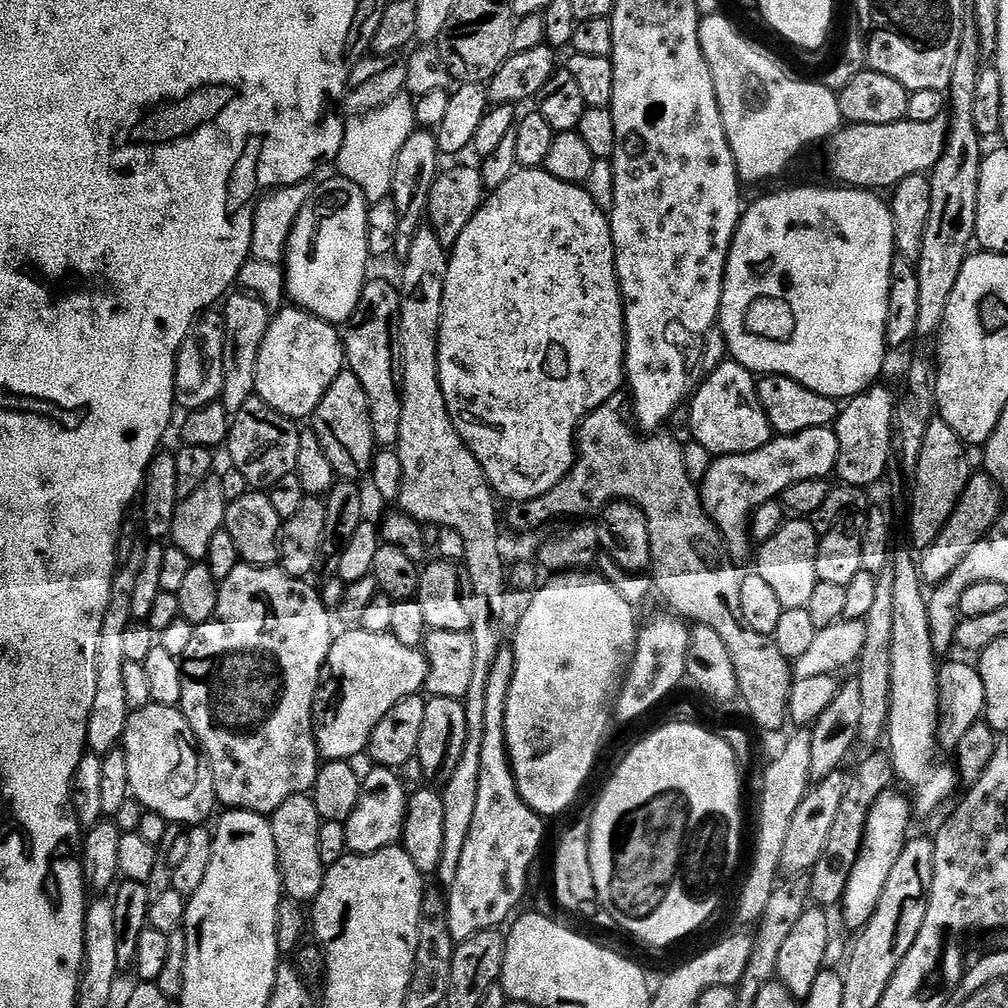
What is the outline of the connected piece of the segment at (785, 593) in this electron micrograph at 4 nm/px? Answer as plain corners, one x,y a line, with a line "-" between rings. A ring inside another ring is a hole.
788,518
770,539
759,545
755,575
760,576
774,590
781,609
803,608
810,602
810,593
818,583
816,579
816,545
818,532
804,518

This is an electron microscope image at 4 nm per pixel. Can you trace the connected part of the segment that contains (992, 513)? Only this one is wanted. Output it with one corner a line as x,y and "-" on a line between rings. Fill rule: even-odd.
987,474
973,475
964,488
964,495
960,497
960,502
956,506
948,524
944,527
940,537
930,545
929,548
923,549
918,556
918,569
921,581
925,585
935,586
948,579
948,575
962,562
969,550
978,542
989,528
996,523
1001,511
1000,496
1001,489
997,488
996,483
992,481

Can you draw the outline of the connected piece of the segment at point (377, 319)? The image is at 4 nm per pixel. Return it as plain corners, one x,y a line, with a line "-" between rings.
369,279
360,292
360,301
342,332
347,371
353,372
362,384
368,399
368,411
375,443
395,445
400,425
400,393
398,380
392,371
392,333
400,307
398,288
388,280

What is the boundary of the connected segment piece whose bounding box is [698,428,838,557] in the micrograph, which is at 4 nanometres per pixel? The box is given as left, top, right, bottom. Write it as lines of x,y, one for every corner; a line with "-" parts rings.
832,428
802,430
797,436
777,435
769,440
766,446
762,446
758,450
750,450
737,456
715,457
711,461
709,469
706,470
704,479
698,484
700,505
723,536
727,551
733,557
744,556
748,552
748,540
750,541
749,533
746,531
750,515
755,513
756,509
763,504
781,497
782,492
787,487
794,486
795,483
806,482
807,480
823,480
831,477
836,470
837,458
838,438

